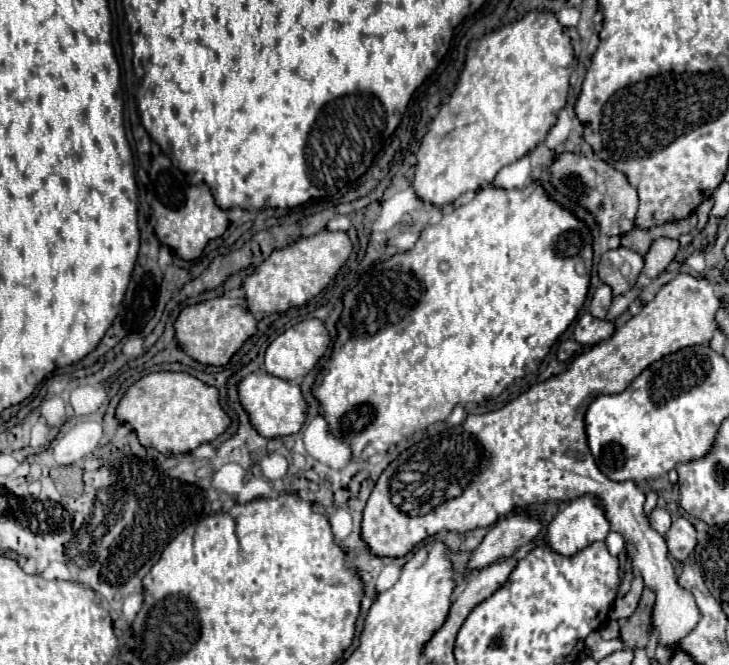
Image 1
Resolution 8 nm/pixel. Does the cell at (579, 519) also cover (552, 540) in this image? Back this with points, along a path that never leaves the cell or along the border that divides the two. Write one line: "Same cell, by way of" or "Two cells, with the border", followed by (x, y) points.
Same cell, by way of (566, 528)

